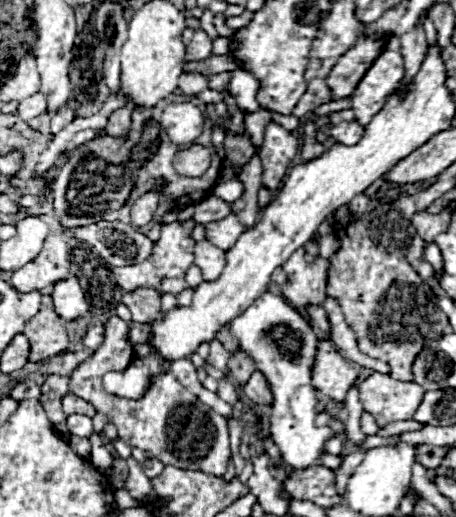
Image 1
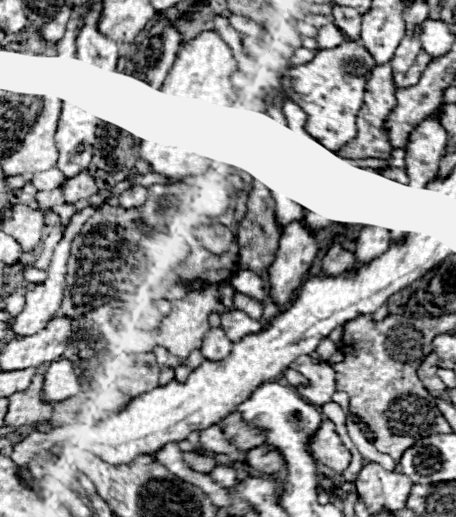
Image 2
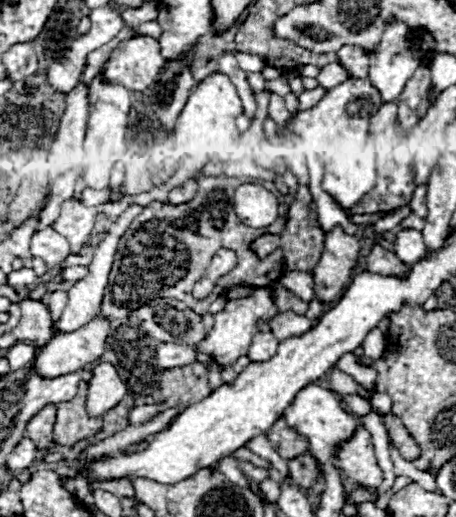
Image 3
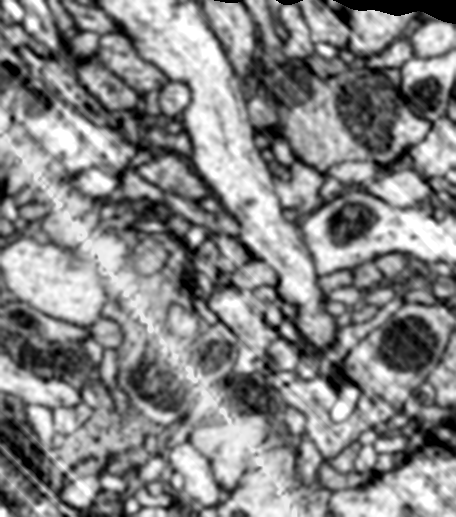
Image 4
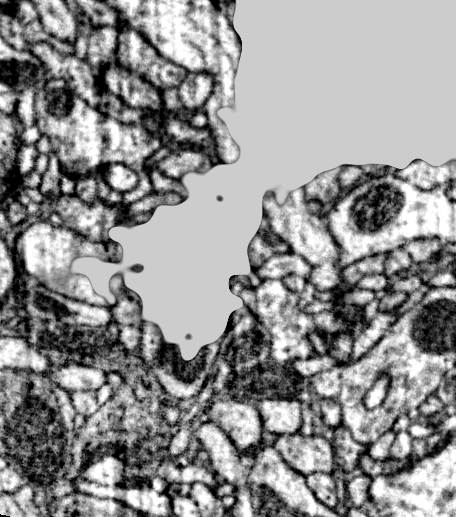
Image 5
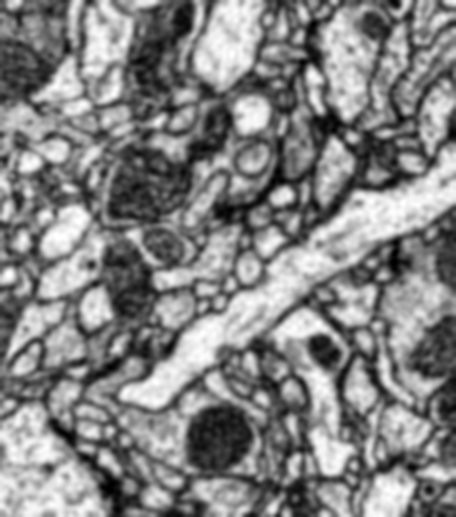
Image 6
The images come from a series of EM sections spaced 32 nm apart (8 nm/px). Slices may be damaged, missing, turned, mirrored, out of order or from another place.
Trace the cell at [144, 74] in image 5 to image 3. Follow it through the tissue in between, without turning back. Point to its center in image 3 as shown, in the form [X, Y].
[449, 184]

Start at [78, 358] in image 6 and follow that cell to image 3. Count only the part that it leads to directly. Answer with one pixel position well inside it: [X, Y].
[72, 424]

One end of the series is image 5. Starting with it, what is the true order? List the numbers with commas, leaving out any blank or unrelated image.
5, 4, 1, 6, 2, 3

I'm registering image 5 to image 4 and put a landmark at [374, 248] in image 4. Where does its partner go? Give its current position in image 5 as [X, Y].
[401, 233]

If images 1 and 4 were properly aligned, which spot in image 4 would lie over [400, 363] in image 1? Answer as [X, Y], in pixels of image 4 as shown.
[411, 130]

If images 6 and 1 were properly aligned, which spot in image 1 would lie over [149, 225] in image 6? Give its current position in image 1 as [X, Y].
[101, 224]

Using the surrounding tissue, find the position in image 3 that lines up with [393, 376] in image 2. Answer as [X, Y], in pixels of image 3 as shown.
[440, 378]

